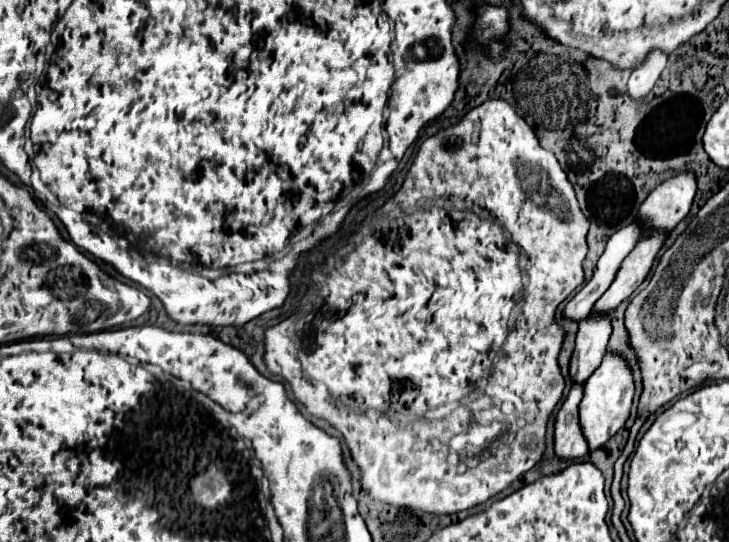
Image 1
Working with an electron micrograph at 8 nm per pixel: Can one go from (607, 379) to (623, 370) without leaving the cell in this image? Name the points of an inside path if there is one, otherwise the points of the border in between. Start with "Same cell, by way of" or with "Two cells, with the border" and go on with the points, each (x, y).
Same cell, by way of (615, 378)

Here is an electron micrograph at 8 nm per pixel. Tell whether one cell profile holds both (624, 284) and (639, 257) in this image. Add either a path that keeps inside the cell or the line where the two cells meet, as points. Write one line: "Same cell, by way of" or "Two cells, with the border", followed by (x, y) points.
Same cell, by way of (631, 272)

